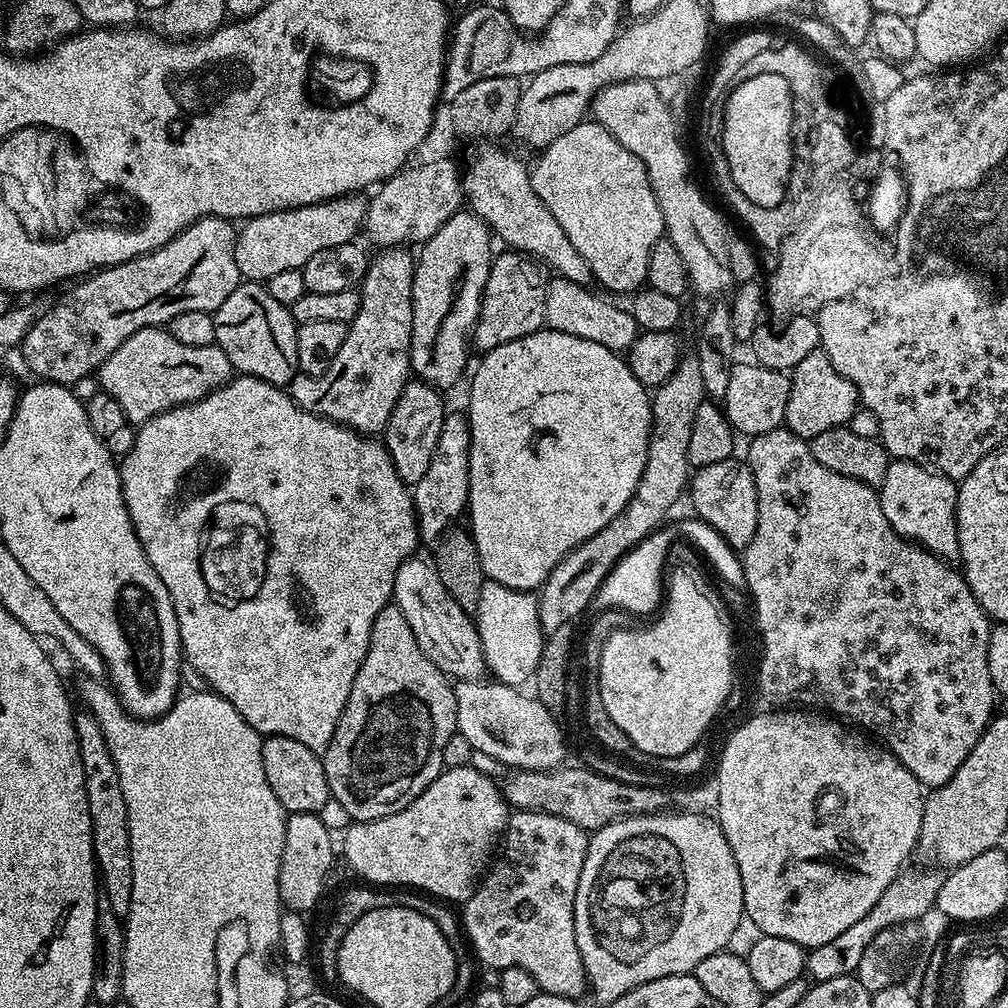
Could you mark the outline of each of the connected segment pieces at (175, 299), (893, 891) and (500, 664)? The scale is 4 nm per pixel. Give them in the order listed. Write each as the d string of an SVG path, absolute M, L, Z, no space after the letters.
M203 216L201 220L196 220L190 226L183 228L174 238L170 238L170 242L166 242L158 250L147 252L138 258L127 260L121 264L113 264L110 268L99 269L87 278L73 283L71 285L73 288L65 296L58 297L45 312L41 311L37 315L36 321L30 326L22 345L22 353L24 352L24 360L28 363L29 370L41 381L71 386L76 384L80 378L93 375L102 366L102 362L106 362L106 358L110 358L110 354L114 354L114 350L118 350L118 346L122 346L122 342L126 342L126 338L130 338L130 334L134 334L143 328L167 325L168 321L173 320L178 314L186 314L186 310L202 310L203 312L215 313L216 308L222 306L222 302L226 302L226 298L230 298L232 291L242 282L238 262L234 262L236 233L237 229L234 227L233 221L225 220L222 216Z
M932 866L925 868L928 868L925 872L901 871L896 880L890 882L890 886L886 886L886 894L882 894L882 898L878 898L878 902L874 902L874 906L870 910L870 914L866 914L866 918L854 922L854 926L850 926L842 934L838 934L838 938L833 938L830 942L822 942L822 946L811 949L806 956L807 975L816 982L853 975L862 960L863 951L879 931L896 924L919 921L919 916L926 915L930 910L933 911L936 908L938 890L942 890L944 885L945 873Z
M485 579L474 619L487 671L493 672L491 675L501 684L524 686L527 680L529 683L536 675L546 639L538 618L537 597L532 592L520 592L516 588Z

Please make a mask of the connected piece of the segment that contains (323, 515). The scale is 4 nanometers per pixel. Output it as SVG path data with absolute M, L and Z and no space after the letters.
M236 374L227 384L223 384L221 388L215 388L214 391L206 394L201 400L196 400L193 404L179 404L177 408L171 408L169 412L158 414L153 420L148 420L146 423L139 425L136 428L134 446L122 457L119 465L122 494L126 502L126 510L130 514L130 522L142 542L142 550L146 554L146 558L154 566L158 578L162 578L162 582L174 602L174 614L178 618L183 659L187 663L189 660L192 663L193 670L208 683L205 685L211 691L217 692L219 696L224 696L229 700L238 710L238 714L242 714L242 718L246 718L246 722L250 722L250 726L255 732L259 732L261 737L285 736L286 738L294 738L294 742L302 742L302 746L306 746L311 752L323 754L330 746L330 738L334 738L334 730L338 726L338 722L342 718L342 710L350 698L354 678L366 658L374 618L378 618L380 611L389 607L392 600L394 578L398 574L398 566L402 561L409 559L415 553L412 551L415 550L416 544L421 543L420 532L416 529L416 507L412 505L412 493L409 485L402 482L398 470L394 468L394 462L390 458L387 448L379 439L369 438L367 435L358 433L344 424L335 424L334 421L327 420L324 416L316 416L314 413L305 410L305 408L300 408L283 387L267 384L266 381L253 376Z

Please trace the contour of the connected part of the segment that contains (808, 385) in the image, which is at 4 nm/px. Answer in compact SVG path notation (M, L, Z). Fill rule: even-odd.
M823 350L806 354L802 362L790 373L792 385L790 398L786 402L784 424L793 434L803 440L811 442L818 434L825 430L843 428L857 412L860 404L860 394L849 380L842 378L838 370L834 370L834 362Z

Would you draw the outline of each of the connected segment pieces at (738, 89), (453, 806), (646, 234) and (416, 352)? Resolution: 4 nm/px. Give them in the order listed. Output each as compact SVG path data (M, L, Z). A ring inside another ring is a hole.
M782 74L745 76L724 100L721 148L735 185L755 205L777 207L788 195L793 161L792 87Z
M471 767L445 768L406 810L398 810L398 814L386 818L349 823L344 836L344 856L349 866L376 886L411 886L444 902L466 902L475 894L476 885L489 863L488 855L495 844L497 847L508 826L510 805L495 782L491 775Z
M595 122L575 124L541 152L544 153L536 168L534 164L531 169L534 194L538 194L546 210L558 218L558 226L566 230L566 238L574 242L574 250L586 258L595 283L612 292L631 294L637 291L648 279L650 250L665 235L662 210L658 210L646 166L642 166L642 162L634 158L634 154L630 154L630 150L614 139L602 124Z
M461 210L455 212L429 240L419 245L412 269L411 371L424 383L432 384L435 388L447 390L454 387L468 364L472 330L476 327L486 278L490 278L494 259L492 240L494 241L493 233L482 217L471 210Z

